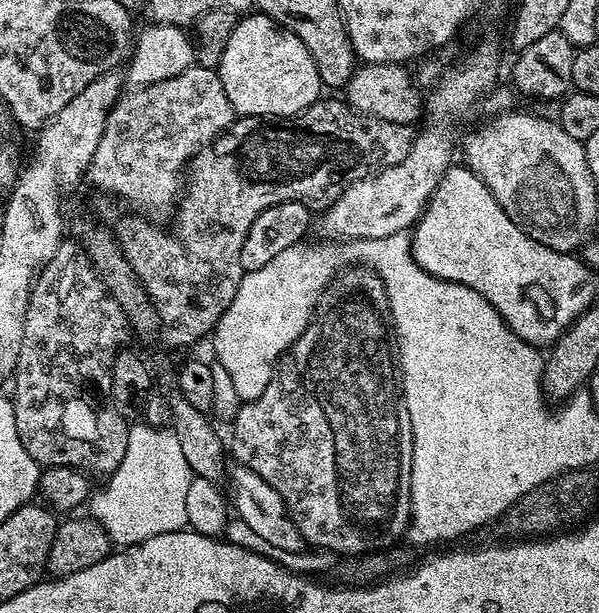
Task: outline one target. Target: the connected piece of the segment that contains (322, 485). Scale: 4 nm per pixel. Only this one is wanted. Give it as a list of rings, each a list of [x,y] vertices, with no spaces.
[[[351,264],[335,277],[326,287],[320,299],[317,320],[311,321],[306,330],[294,341],[288,351],[288,359],[279,361],[268,388],[256,400],[243,402],[232,419],[234,435],[228,438],[228,446],[234,449],[235,463],[252,468],[256,476],[264,476],[284,500],[296,528],[300,528],[303,539],[311,547],[332,550],[339,556],[363,555],[367,551],[377,551],[383,544],[391,541],[390,533],[395,530],[398,536],[405,535],[410,525],[410,465],[412,464],[412,428],[406,419],[406,411],[400,389],[400,378],[396,373],[396,346],[392,341],[390,305],[380,276],[369,266]]]

